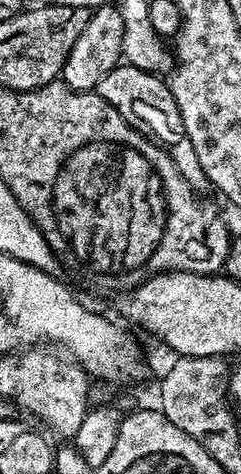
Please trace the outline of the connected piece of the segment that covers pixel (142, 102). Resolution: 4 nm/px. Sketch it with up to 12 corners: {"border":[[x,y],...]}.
{"border":[[120,64],[96,93],[166,150],[196,192],[209,191],[170,89]]}

